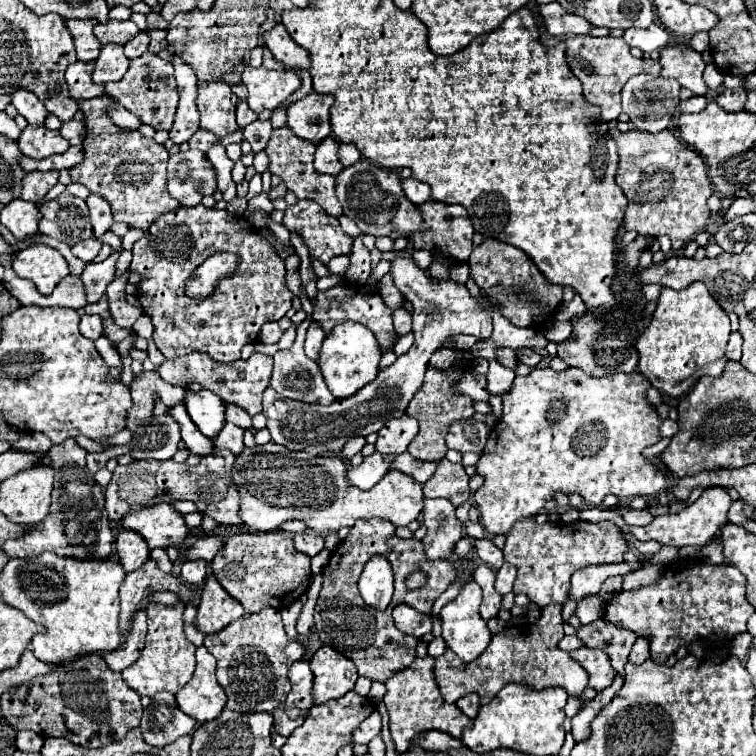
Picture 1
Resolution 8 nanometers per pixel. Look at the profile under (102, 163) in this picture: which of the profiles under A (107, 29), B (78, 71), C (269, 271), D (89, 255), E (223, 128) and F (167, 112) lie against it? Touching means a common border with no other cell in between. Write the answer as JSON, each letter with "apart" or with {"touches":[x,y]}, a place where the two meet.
{"A":"apart","B":{"touches":[91,98]},"C":{"touches":[161,217]},"D":"apart","E":"apart","F":{"touches":[110,96]}}

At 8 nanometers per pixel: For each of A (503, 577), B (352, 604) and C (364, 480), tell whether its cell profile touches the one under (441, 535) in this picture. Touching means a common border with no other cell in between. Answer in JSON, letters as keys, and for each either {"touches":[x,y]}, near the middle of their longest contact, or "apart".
{"A":"apart","B":{"touches":[436,558]},"C":"apart"}

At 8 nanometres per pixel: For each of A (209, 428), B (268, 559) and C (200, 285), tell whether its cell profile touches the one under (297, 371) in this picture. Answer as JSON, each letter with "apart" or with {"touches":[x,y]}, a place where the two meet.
{"A":"apart","B":"apart","C":"apart"}

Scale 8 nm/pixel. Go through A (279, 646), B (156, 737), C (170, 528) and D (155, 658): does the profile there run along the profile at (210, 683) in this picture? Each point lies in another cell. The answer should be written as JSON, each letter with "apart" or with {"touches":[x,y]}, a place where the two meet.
{"A":{"touches":[215,674]},"B":{"touches":[184,712]},"C":"apart","D":{"touches":[193,671]}}

